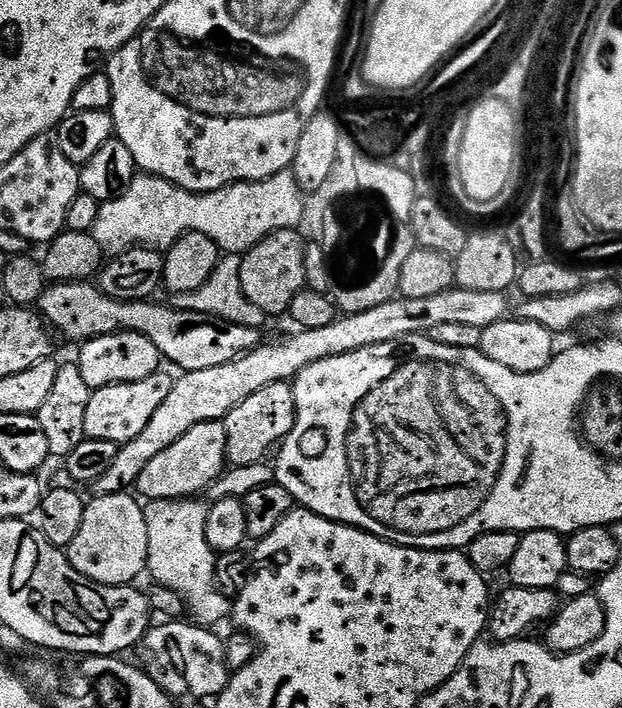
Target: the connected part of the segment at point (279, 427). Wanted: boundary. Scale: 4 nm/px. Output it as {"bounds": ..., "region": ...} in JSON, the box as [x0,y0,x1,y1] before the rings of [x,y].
{"bounds":[223,380,296,467],"region":[[[287,380],[270,382],[262,390],[254,390],[246,402],[238,402],[234,410],[223,421],[226,430],[226,454],[231,467],[254,466],[267,461],[268,451],[275,449],[294,430],[296,425],[296,403],[294,390]]]}

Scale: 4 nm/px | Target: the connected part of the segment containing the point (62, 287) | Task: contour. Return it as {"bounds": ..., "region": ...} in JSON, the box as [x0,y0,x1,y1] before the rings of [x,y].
{"bounds":[38,280,262,373],"region":[[[75,280],[65,284],[53,283],[51,286],[45,287],[44,293],[40,295],[38,301],[38,312],[57,333],[60,331],[66,339],[76,340],[75,342],[93,340],[99,336],[114,334],[115,332],[142,334],[146,338],[150,338],[150,342],[154,342],[154,346],[158,346],[161,357],[167,363],[169,360],[170,363],[177,364],[181,373],[193,372],[194,370],[210,370],[210,366],[226,366],[226,362],[234,362],[238,357],[246,355],[247,352],[254,350],[262,343],[261,329],[238,326],[237,324],[231,324],[229,320],[220,320],[217,316],[207,316],[201,312],[174,310],[164,302],[160,302],[160,304],[152,303],[156,302],[151,299],[115,300],[107,296],[95,283]]]}

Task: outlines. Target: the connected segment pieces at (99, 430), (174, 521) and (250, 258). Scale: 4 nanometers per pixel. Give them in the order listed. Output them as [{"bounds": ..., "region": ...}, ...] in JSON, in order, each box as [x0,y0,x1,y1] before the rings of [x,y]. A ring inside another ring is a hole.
[{"bounds":[85,370,173,444],"region":[[[161,370],[150,374],[150,378],[142,378],[142,382],[122,382],[114,386],[97,388],[93,391],[89,404],[86,406],[85,440],[101,440],[115,444],[129,444],[142,429],[154,418],[158,406],[170,395],[173,377]]]},{"bounds":[144,500,232,628],"region":[[[153,500],[149,501],[144,508],[144,517],[146,518],[146,528],[147,528],[147,573],[149,577],[152,576],[152,579],[157,585],[168,587],[169,589],[178,593],[185,600],[185,607],[191,621],[198,624],[201,627],[211,627],[216,628],[217,625],[224,621],[225,622],[231,617],[232,605],[231,599],[228,599],[217,589],[216,585],[216,562],[217,555],[209,546],[209,543],[206,542],[205,536],[205,526],[206,526],[206,514],[208,513],[207,505],[200,500]]]},{"bounds":[240,228,306,317],"region":[[[295,228],[278,230],[262,238],[249,252],[243,253],[240,262],[240,285],[250,302],[264,312],[265,317],[284,316],[294,294],[303,292],[305,285],[304,263],[306,240]]]}]

